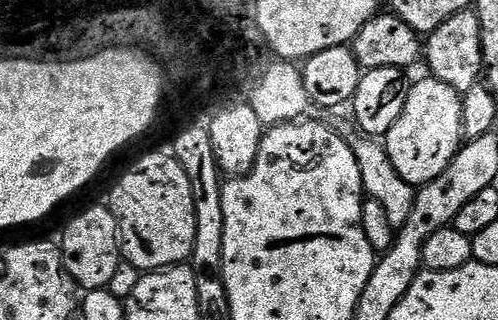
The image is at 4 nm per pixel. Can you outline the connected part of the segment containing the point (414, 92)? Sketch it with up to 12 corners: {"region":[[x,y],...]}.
{"region":[[431,74],[383,138],[403,182],[429,184],[463,143],[462,93]]}

